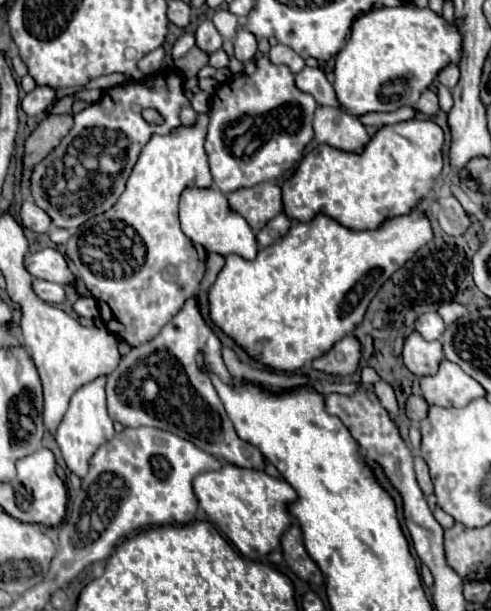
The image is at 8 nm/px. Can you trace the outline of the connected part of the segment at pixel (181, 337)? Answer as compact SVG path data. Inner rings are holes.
M190 296L158 336L132 348L126 360L120 362L120 368L108 376L106 396L110 418L122 426L154 426L168 430L234 466L262 470L264 456L256 446L244 442L234 432L212 382L196 364L198 352L204 352L208 370L218 374L224 382L232 382L222 360L222 342L206 324L198 306L198 296Z

